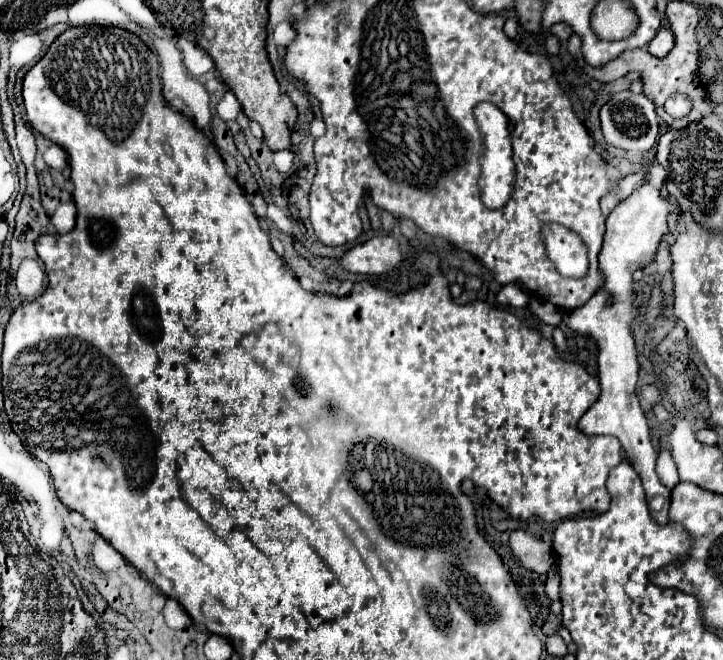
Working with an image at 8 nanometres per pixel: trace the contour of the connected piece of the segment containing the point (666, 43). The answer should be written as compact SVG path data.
M661 28L657 32L657 36L653 38L653 42L649 42L649 52L657 58L665 58L669 54L669 50L673 48L673 34L669 28Z

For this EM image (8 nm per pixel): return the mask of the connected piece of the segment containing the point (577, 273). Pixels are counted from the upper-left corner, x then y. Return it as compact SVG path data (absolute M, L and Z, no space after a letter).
M551 224L543 228L543 238L545 238L547 256L553 260L553 264L563 276L571 276L571 278L585 276L589 266L587 248L575 232L559 224Z

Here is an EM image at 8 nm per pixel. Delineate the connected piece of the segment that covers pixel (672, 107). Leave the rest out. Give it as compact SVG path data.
M671 96L667 102L665 102L665 110L673 116L673 118L683 118L689 114L689 108L691 108L691 100L687 96Z

